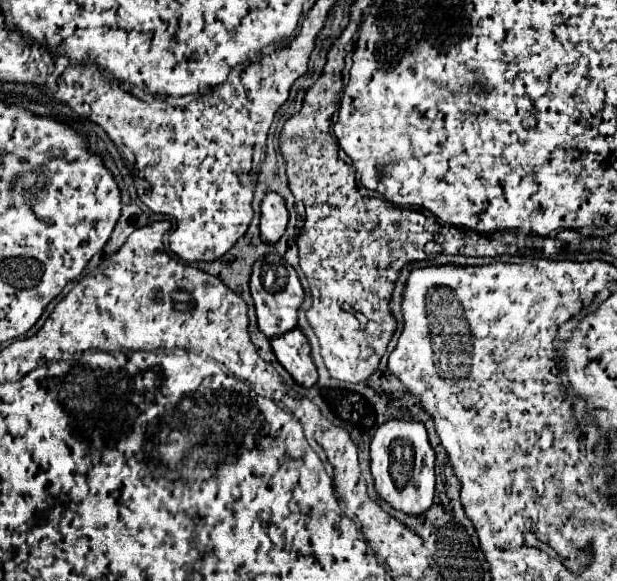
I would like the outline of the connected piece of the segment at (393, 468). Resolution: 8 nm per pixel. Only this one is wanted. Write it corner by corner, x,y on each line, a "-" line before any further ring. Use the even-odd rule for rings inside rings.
393,421
383,423
371,439
371,473
375,479
375,491
397,511
407,515
423,515
433,505
435,491
435,453
429,445
427,431
421,423

